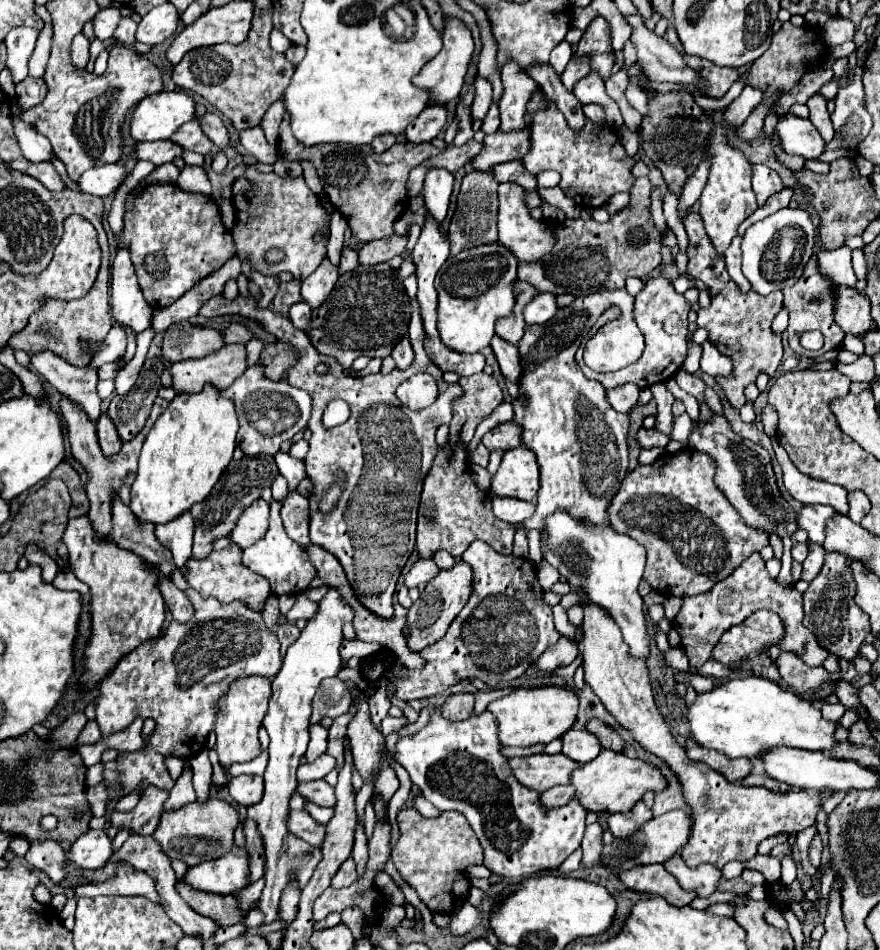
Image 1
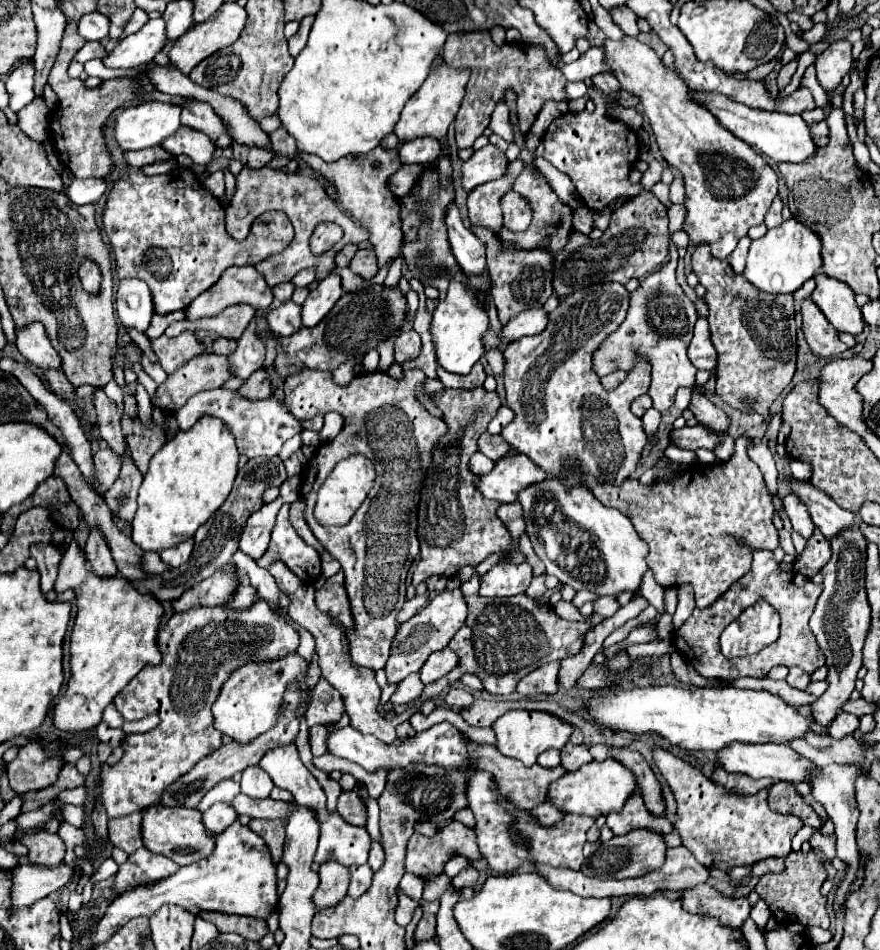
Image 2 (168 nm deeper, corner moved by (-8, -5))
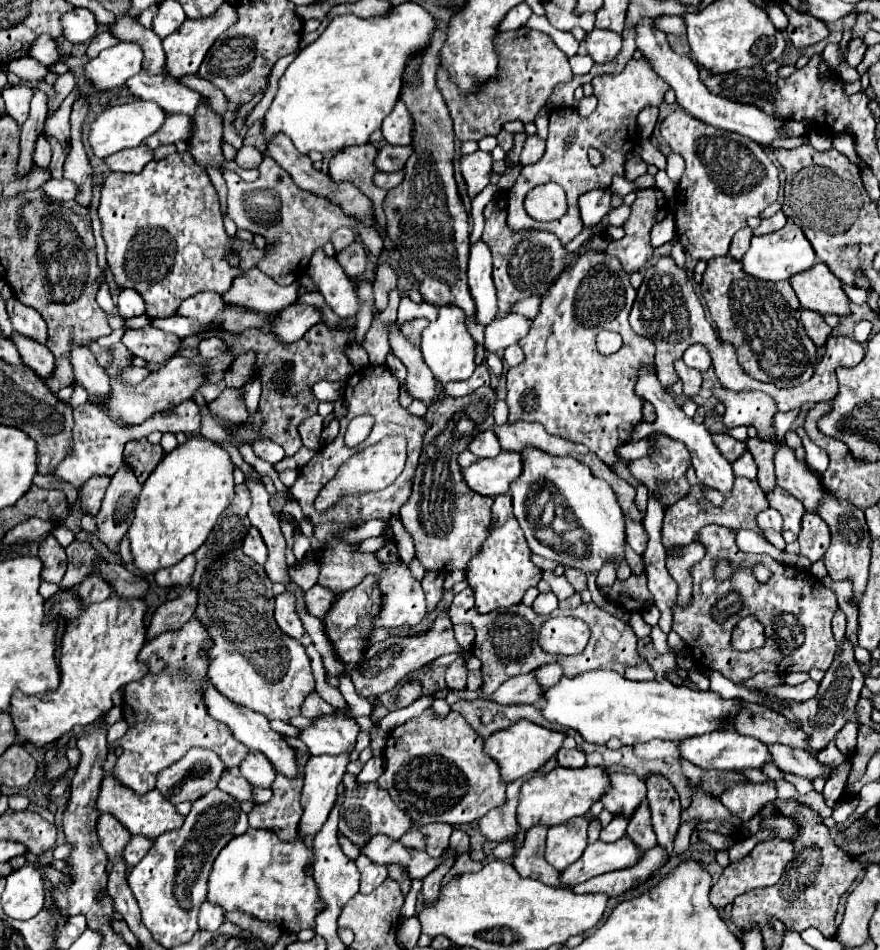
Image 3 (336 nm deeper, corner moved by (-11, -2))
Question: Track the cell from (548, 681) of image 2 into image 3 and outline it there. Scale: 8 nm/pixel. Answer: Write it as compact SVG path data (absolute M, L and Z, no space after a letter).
M531 672L507 680L495 690L495 694L487 696L487 700L497 704L535 704L541 700L539 694L543 694L543 688L537 684L535 674Z

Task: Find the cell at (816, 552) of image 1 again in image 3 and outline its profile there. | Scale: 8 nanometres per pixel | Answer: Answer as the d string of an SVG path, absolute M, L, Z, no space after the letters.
M805 512L801 520L801 532L799 532L801 556L809 558L811 562L821 560L829 548L829 538L831 538L829 526L819 518L819 514Z

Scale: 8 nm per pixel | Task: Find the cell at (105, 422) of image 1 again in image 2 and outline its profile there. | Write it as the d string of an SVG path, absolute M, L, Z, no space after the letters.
M102 447L94 455L94 465L96 465L96 481L100 481L100 489L112 487L116 477L120 475L120 457L110 447Z

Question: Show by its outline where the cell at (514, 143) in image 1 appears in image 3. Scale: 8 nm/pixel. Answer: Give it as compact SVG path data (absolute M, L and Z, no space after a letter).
M477 150L477 152L461 158L461 174L467 184L469 198L475 198L489 184L491 164L493 164L491 154L483 152L483 150Z

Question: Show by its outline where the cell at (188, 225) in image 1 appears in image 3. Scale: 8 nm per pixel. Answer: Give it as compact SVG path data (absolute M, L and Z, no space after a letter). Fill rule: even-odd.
M175 152L175 154L171 154L171 156L163 158L163 160L151 160L151 162L147 162L147 166L145 166L139 174L119 174L119 172L109 174L109 176L105 178L103 186L101 186L99 218L101 218L101 224L103 224L103 238L105 238L105 242L107 242L109 270L113 272L117 286L119 286L119 288L135 288L135 290L141 294L141 298L145 300L147 314L149 314L149 316L155 316L155 318L173 316L183 300L187 300L187 298L191 298L191 296L195 296L195 294L199 294L199 292L207 292L207 290L209 290L209 292L225 294L225 292L231 288L233 280L235 280L237 276L245 274L247 270L255 268L257 262L259 262L259 258L265 254L265 250L255 248L251 242L243 242L243 240L239 240L239 238L231 238L231 236L225 232L223 218L221 218L221 212L219 212L219 196L217 196L217 192L215 192L215 188L213 188L213 184L211 184L211 180L209 180L209 176L207 176L207 172L205 172L205 170L199 170L199 168L195 166L195 162L193 162L193 158L191 158L189 152ZM229 248L233 248L233 250L239 252L239 258L241 258L239 266L227 264L225 254L227 254Z

